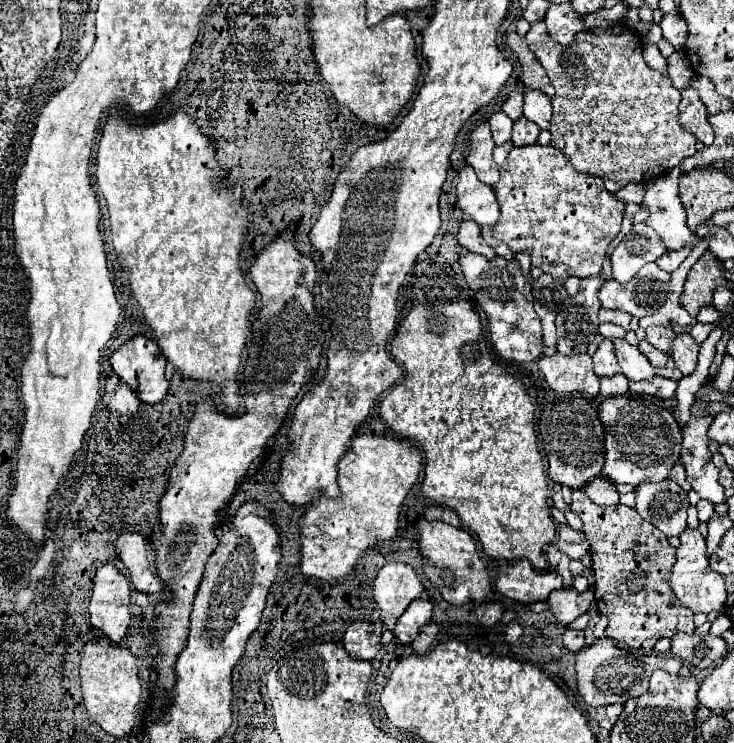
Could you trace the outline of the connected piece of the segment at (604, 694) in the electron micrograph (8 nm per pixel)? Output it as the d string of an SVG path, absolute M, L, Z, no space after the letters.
M597 639L593 645L581 649L577 655L577 687L579 695L591 707L607 707L611 703L625 703L631 697L639 697L647 691L649 677L655 669L665 669L669 673L679 673L681 663L677 657L663 655L633 655L625 649L615 647L611 639Z

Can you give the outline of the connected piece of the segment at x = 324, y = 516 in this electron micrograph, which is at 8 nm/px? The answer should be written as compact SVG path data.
M359 435L337 469L341 495L335 499L313 499L299 521L301 573L323 581L339 581L349 575L369 547L397 533L401 505L419 477L421 453L409 441Z

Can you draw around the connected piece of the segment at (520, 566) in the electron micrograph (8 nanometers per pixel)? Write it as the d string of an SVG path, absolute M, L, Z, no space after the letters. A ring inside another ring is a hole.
M519 559L497 575L497 589L513 601L537 603L547 601L553 591L563 589L563 577L555 571L535 573L527 559Z

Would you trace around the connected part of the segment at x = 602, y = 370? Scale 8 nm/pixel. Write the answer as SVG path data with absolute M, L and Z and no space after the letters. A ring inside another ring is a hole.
M605 339L601 343L601 347L597 349L597 353L593 355L593 369L599 377L611 377L615 373L621 373L619 363L615 361L615 351L613 351L613 343L609 339Z

